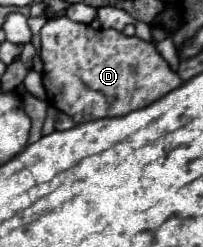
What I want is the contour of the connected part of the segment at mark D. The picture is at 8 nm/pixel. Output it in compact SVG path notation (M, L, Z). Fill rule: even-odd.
M52 17L40 29L40 41L40 59L44 63L42 79L48 101L62 113L70 115L76 123L126 115L134 109L148 107L156 99L182 85L182 79L162 59L154 43L142 41L138 37L126 37L116 29L92 29L90 25L76 23L68 17Z

